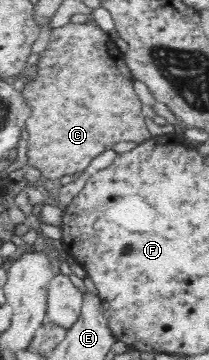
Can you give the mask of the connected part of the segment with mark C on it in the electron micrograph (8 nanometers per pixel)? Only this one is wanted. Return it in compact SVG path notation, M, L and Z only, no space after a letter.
M93 23L68 24L57 27L51 35L47 49L36 59L39 71L32 75L22 91L25 100L32 107L32 117L27 121L28 164L37 167L43 176L58 180L65 175L75 176L89 167L105 149L112 148L119 141L135 141L141 144L151 139L147 130L142 103L133 88L133 75L114 45L114 41Z

